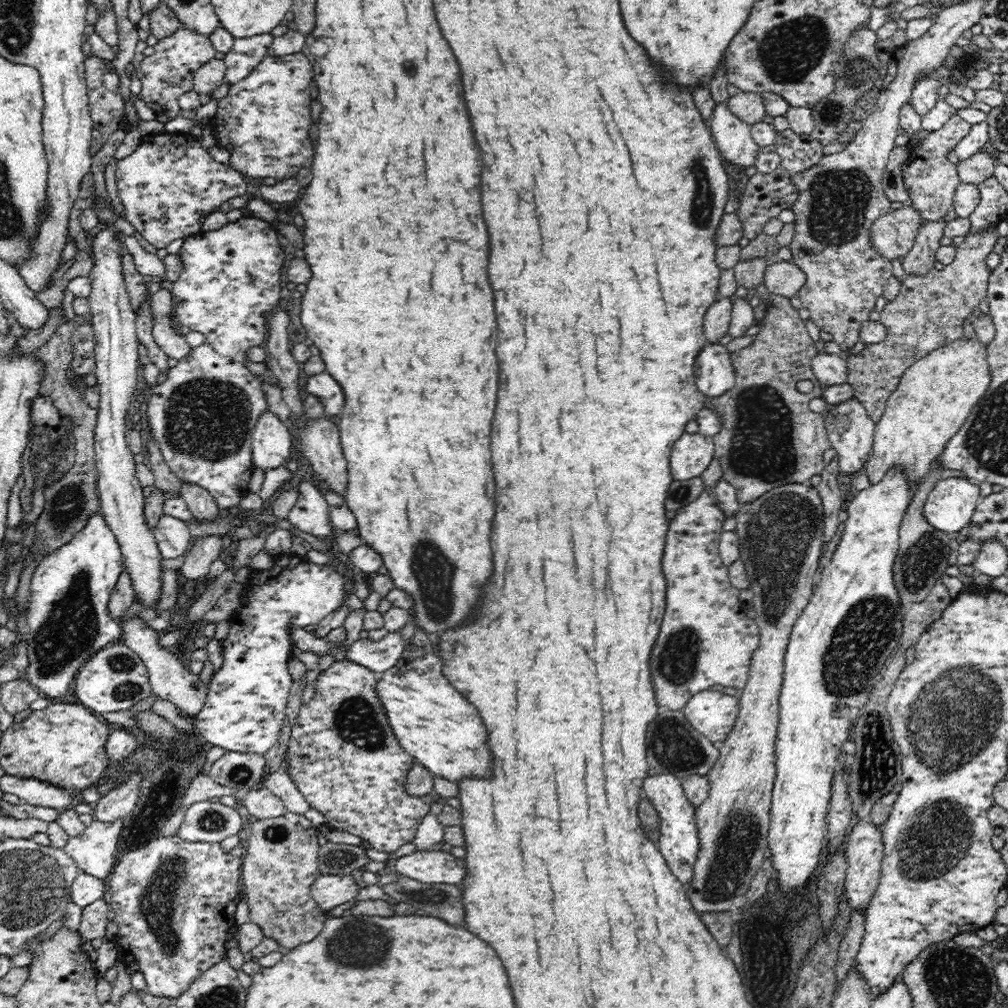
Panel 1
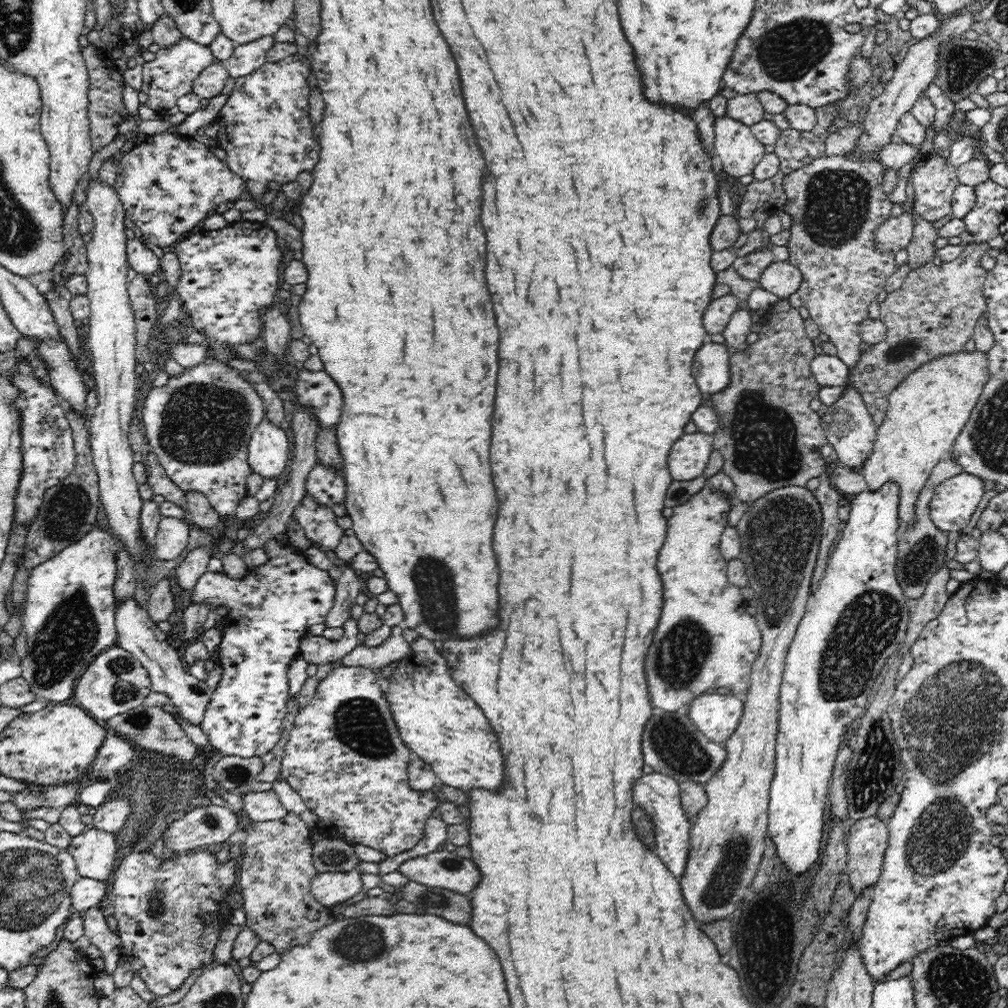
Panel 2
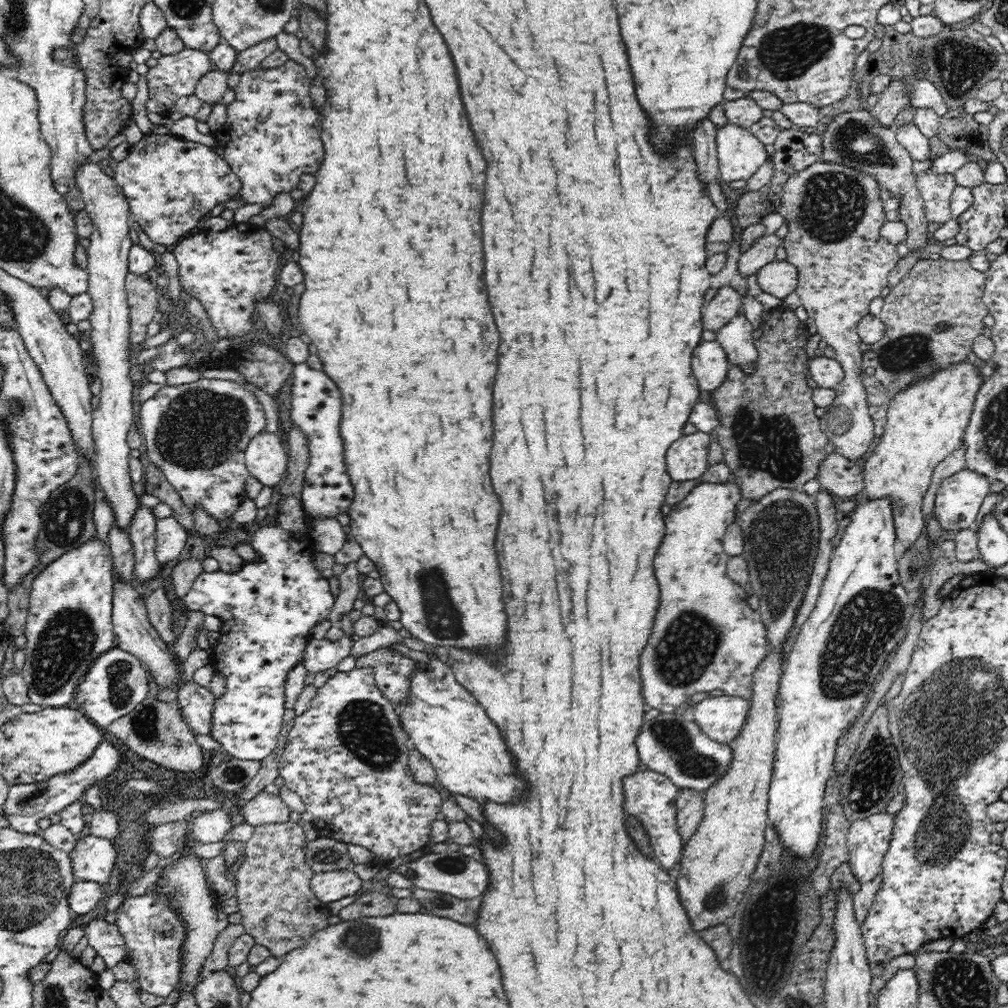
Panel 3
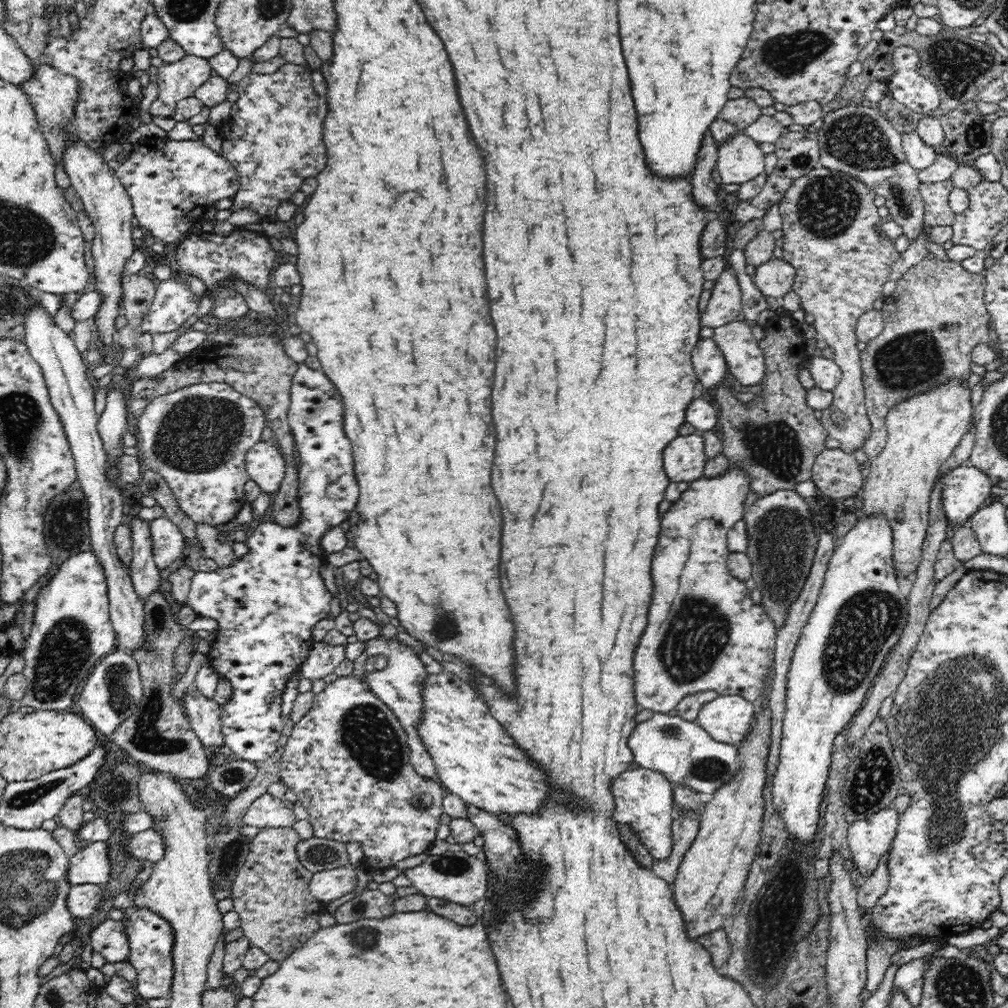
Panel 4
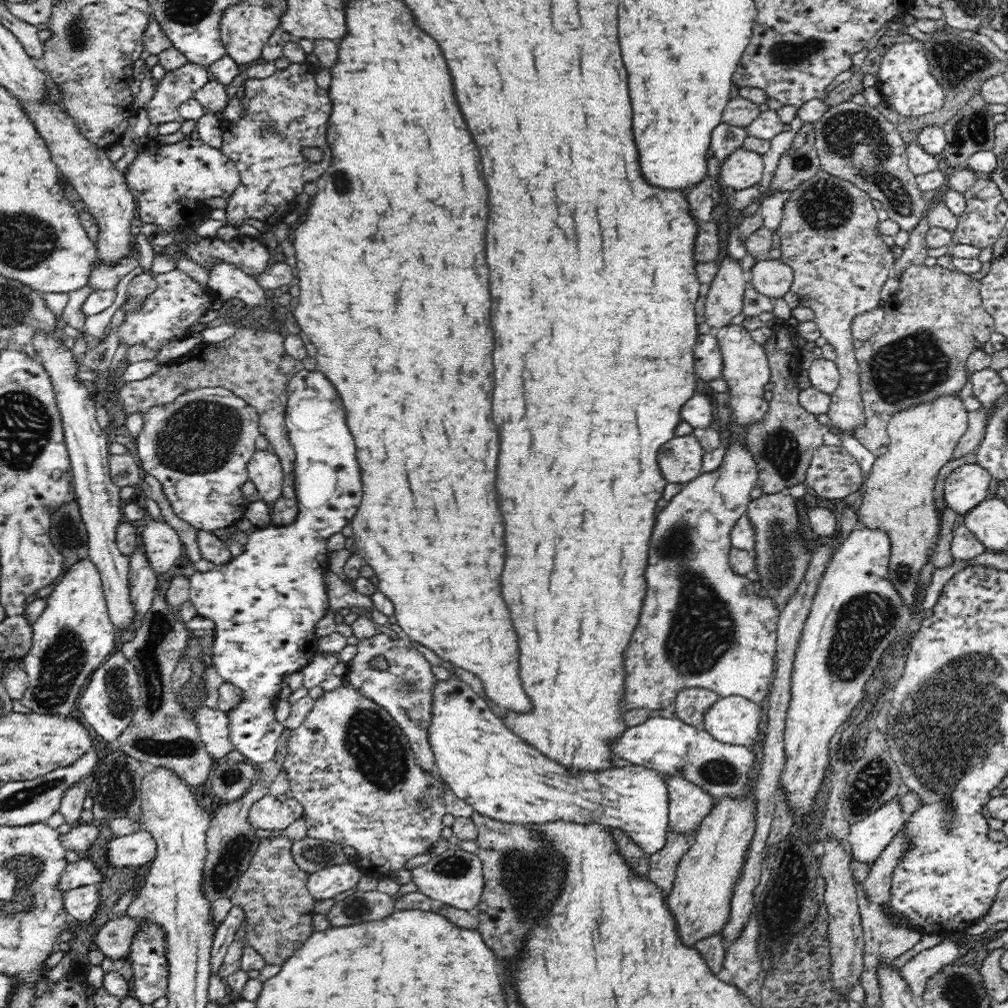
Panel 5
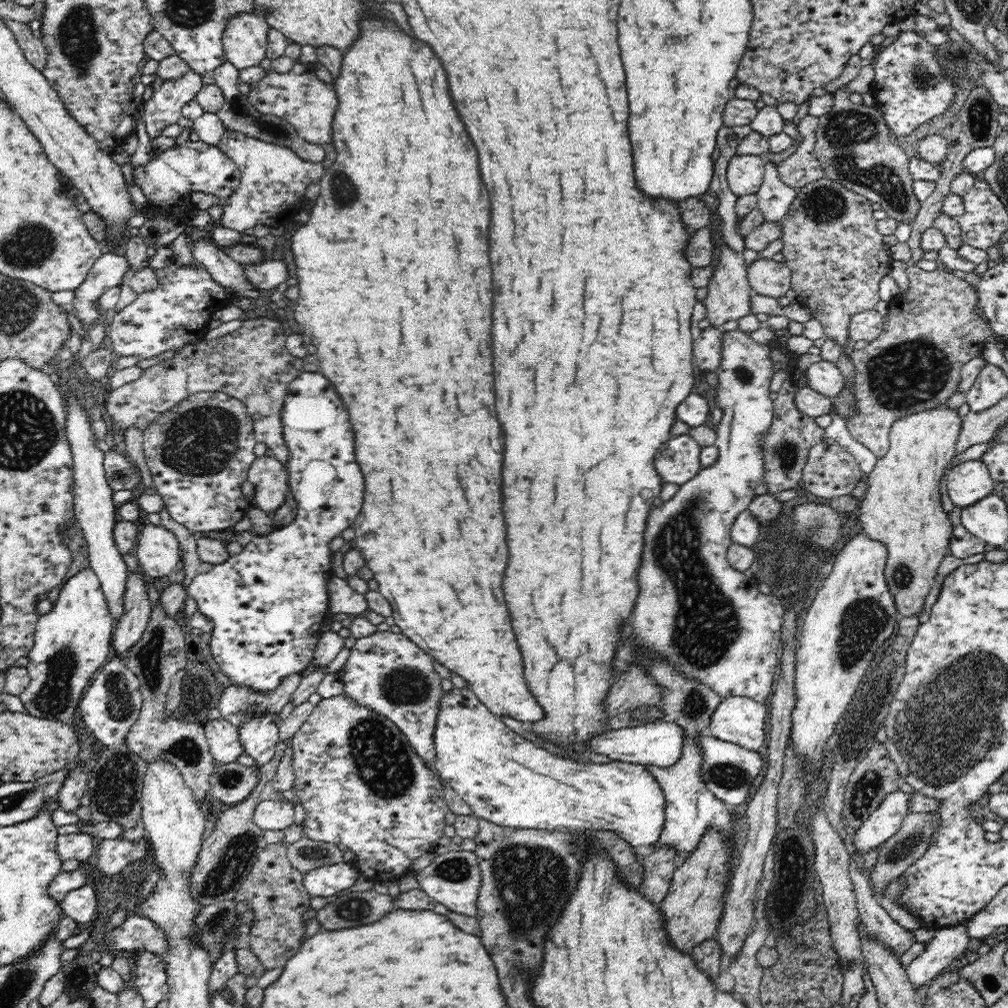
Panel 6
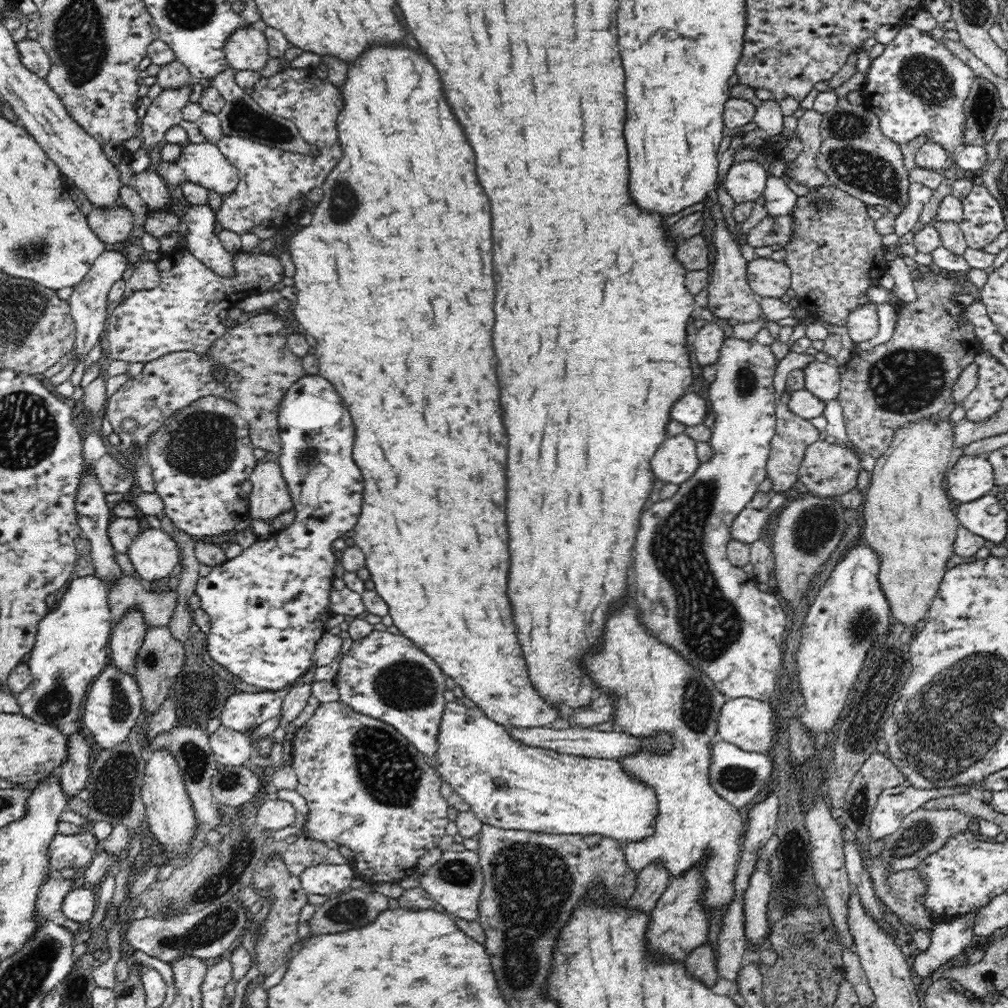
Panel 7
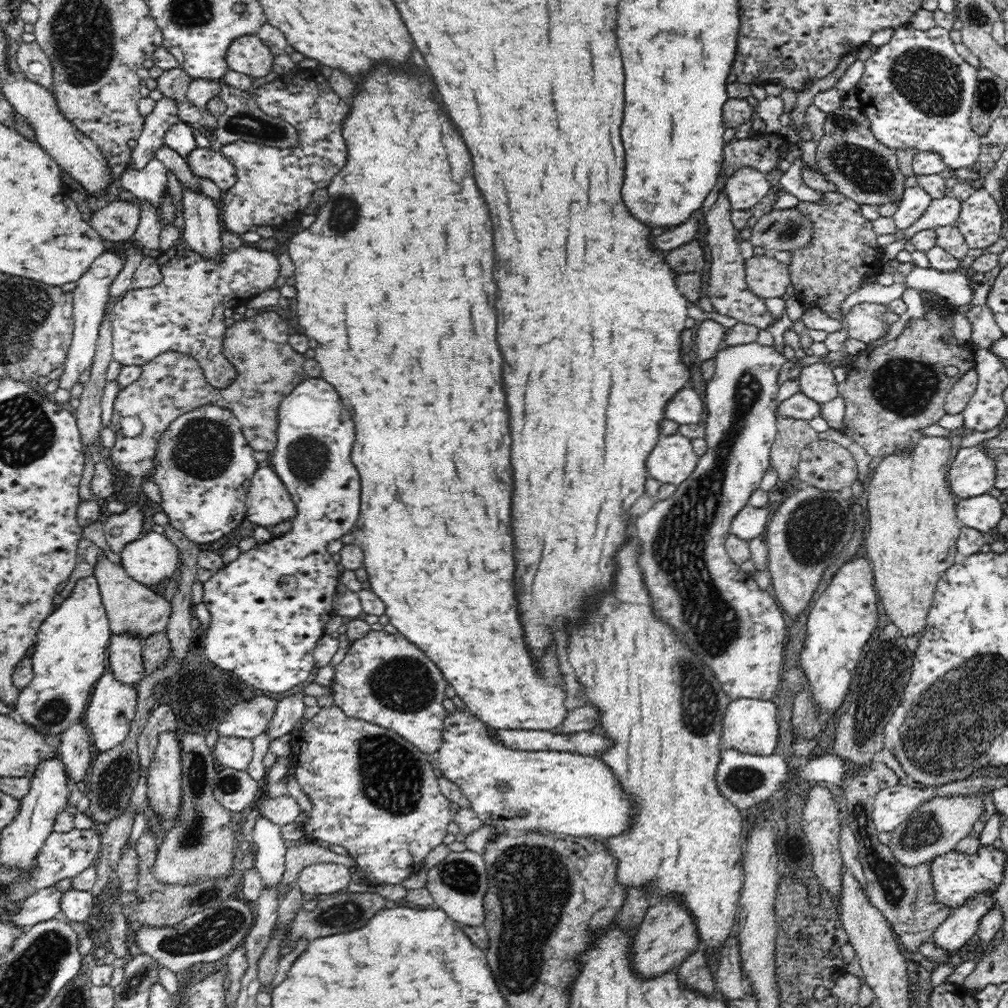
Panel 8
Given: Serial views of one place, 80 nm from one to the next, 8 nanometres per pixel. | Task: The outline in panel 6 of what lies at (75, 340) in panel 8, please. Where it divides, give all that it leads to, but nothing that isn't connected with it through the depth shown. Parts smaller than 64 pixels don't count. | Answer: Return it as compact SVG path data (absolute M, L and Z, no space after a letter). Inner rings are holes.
M112 252L102 253L87 274L86 280L78 288L73 289L71 311L84 329L82 340L86 336L89 338L89 330L105 318L102 309L98 307L100 296L109 288L120 286L126 270L128 262L125 256Z

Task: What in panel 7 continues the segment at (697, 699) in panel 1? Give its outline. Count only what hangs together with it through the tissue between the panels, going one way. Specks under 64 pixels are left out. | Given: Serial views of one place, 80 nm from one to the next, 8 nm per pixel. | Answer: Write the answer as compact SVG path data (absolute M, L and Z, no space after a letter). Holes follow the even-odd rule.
M748 697L729 699L720 712L720 718L718 718L718 740L734 744L746 752L771 754L776 738L773 717L775 717L773 702Z

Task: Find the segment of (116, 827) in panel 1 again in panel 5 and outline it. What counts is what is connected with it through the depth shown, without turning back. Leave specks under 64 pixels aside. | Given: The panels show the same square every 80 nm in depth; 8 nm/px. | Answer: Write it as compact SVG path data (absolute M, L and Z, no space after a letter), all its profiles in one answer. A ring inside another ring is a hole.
M88 855L82 856L77 862L66 865L54 887L64 894L74 887L94 885L102 880L102 874L96 870L92 859Z

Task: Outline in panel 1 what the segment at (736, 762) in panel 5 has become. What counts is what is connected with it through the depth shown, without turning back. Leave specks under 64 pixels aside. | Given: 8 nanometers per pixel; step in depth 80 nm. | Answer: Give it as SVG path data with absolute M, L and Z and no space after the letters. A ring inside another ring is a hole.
M682 710L658 712L648 724L645 737L646 760L649 766L654 768L656 775L674 775L679 780L694 773L706 777L720 754L720 749L716 748L709 738L692 728Z

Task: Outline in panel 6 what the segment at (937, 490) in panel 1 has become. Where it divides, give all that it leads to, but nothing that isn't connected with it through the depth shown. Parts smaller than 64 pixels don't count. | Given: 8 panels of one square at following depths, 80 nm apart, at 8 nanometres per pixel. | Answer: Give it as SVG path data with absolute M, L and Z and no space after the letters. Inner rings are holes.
M981 458L960 462L958 466L953 466L946 476L946 492L950 500L961 508L993 494L994 484L989 468Z

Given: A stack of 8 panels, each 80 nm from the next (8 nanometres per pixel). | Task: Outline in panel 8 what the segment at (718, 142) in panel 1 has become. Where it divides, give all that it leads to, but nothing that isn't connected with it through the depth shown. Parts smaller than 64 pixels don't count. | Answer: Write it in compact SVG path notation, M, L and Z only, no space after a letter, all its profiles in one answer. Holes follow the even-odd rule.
M742 168L726 182L732 210L752 210L766 198L770 190L768 178L754 168Z

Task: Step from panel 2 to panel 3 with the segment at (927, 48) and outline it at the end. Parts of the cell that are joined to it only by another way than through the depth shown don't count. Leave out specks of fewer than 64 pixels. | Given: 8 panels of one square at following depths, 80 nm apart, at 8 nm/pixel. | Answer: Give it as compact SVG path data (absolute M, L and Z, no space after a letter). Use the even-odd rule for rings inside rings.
M897 79L891 80L889 86L878 96L878 103L870 108L883 126L894 126L894 121L901 115L902 108L909 106L908 97L904 93L904 83Z

